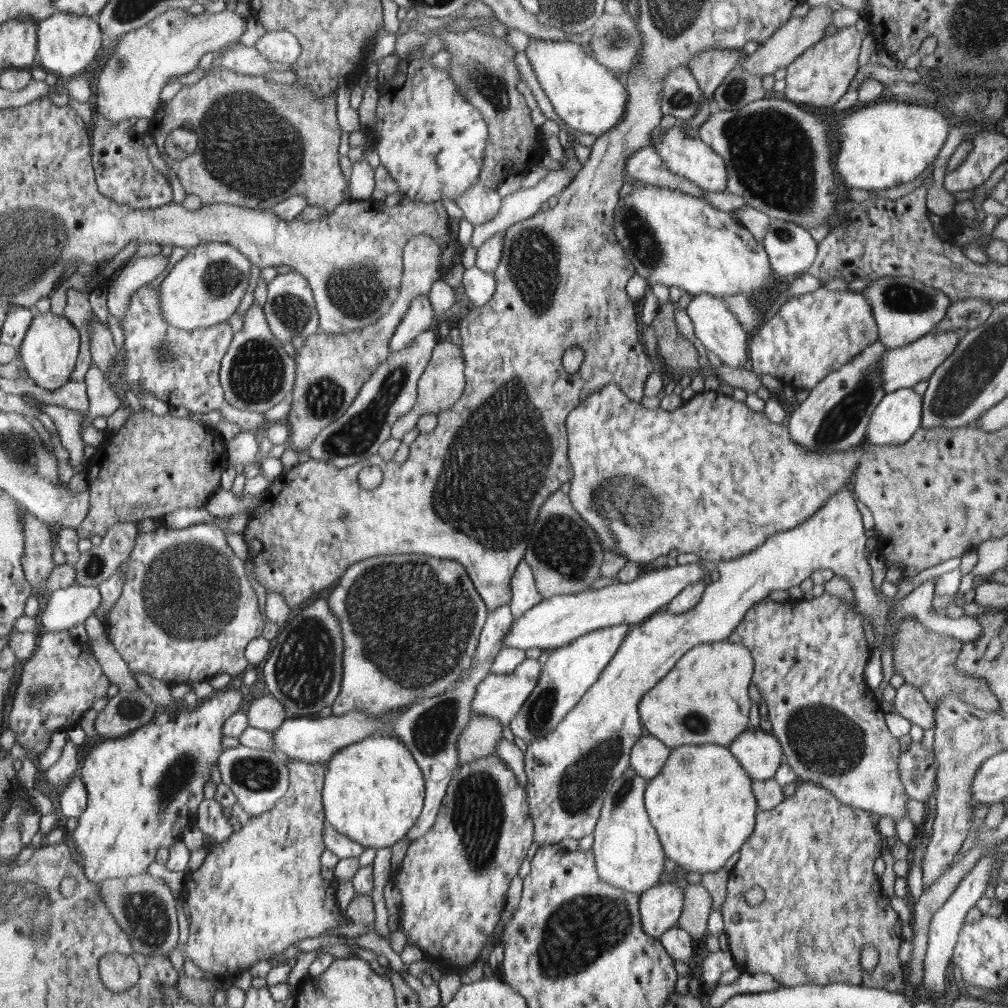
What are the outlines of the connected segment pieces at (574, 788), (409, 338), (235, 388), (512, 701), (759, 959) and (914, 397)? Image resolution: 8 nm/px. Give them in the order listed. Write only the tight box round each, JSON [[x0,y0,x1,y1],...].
[[525,485,982,847],[391,296,432,351],[220,304,298,412],[470,658,541,743],[720,783,909,992],[865,388,923,446]]

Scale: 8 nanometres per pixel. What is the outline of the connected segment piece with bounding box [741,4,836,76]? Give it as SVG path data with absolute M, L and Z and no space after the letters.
M824 4L824 6L810 8L804 17L792 17L789 23L783 24L770 40L760 43L753 54L747 55L746 59L742 62L742 68L746 72L750 72L750 74L756 74L756 76L774 74L775 70L786 68L800 54L804 53L806 49L826 36L824 31L830 25L830 19L832 19L832 14L834 13L836 11L832 10L830 4Z

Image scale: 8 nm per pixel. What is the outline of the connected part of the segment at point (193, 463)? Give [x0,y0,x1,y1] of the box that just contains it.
[76,410,226,539]

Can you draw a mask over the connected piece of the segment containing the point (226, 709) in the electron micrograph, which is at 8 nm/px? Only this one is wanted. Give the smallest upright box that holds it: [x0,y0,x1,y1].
[68,688,243,888]

